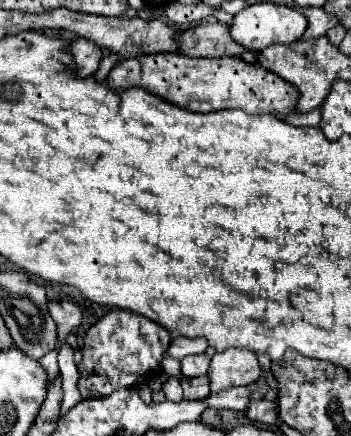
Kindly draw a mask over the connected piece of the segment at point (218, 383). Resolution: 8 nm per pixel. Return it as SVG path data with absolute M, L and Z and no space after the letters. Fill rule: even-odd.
M229 348L211 358L211 366L207 372L211 388L209 394L217 394L233 386L249 386L259 378L259 374L261 368L255 352Z

